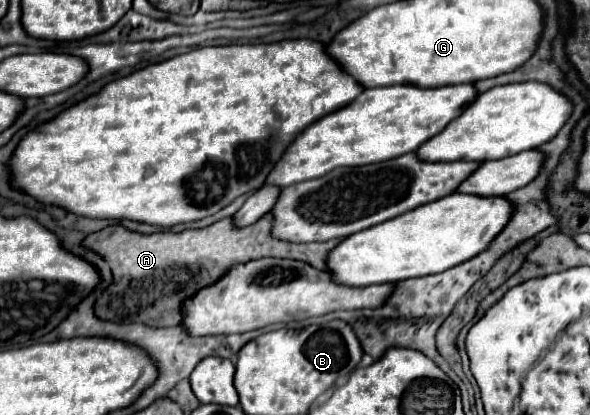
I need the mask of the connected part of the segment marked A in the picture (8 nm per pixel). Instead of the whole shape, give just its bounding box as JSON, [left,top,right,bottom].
[82,216,340,328]

